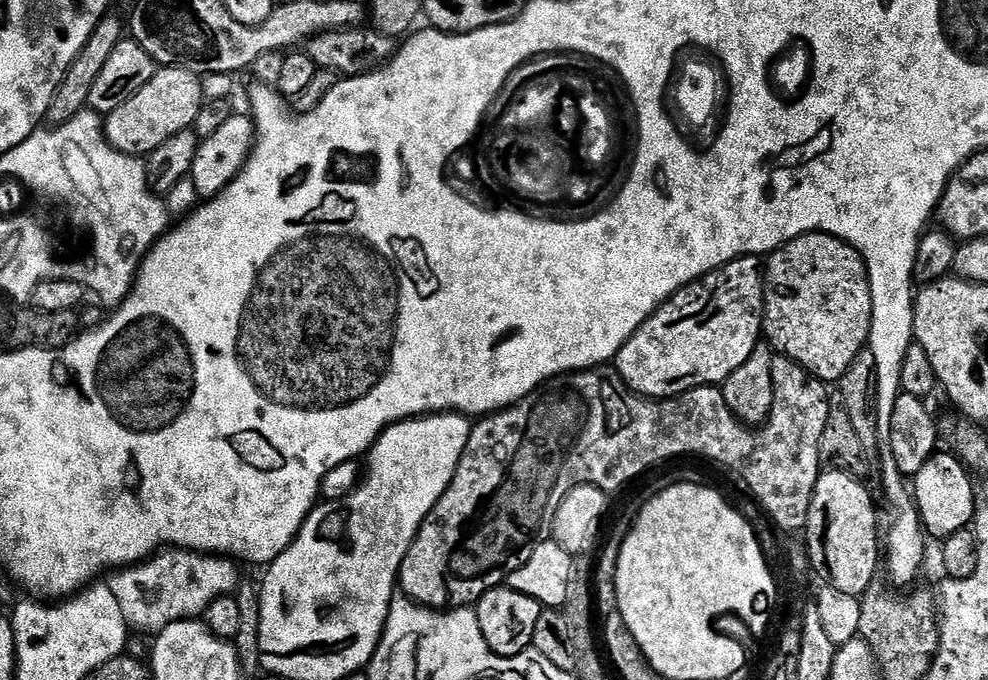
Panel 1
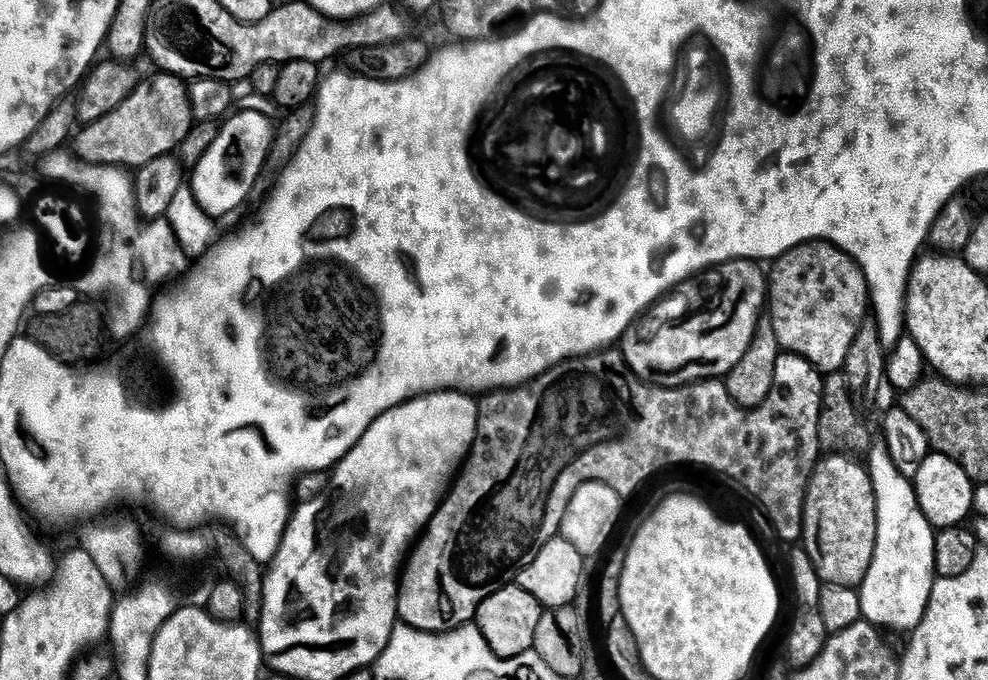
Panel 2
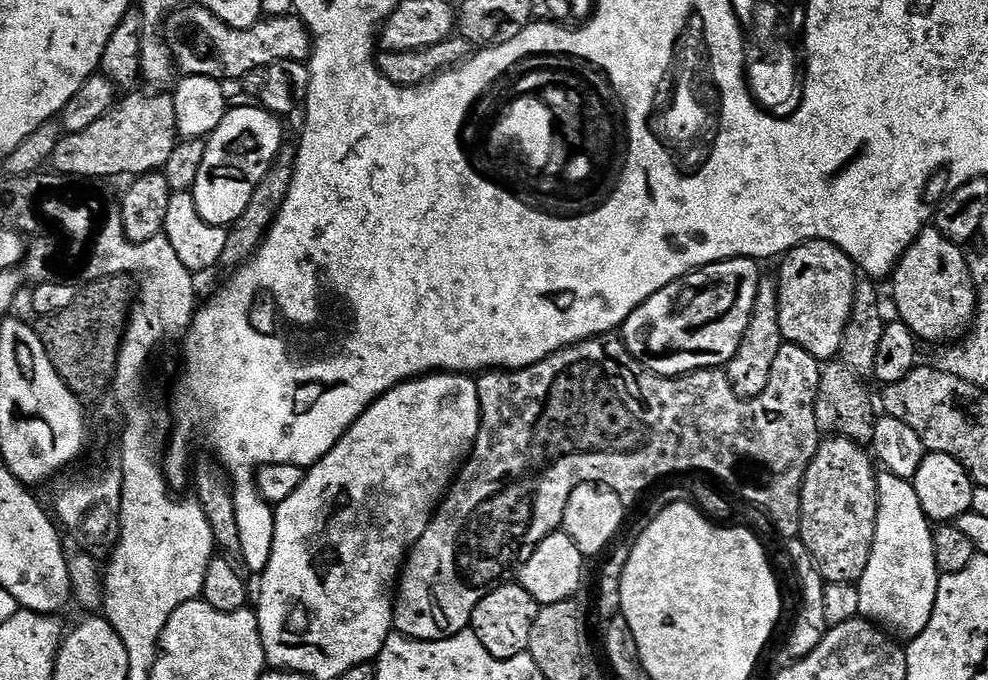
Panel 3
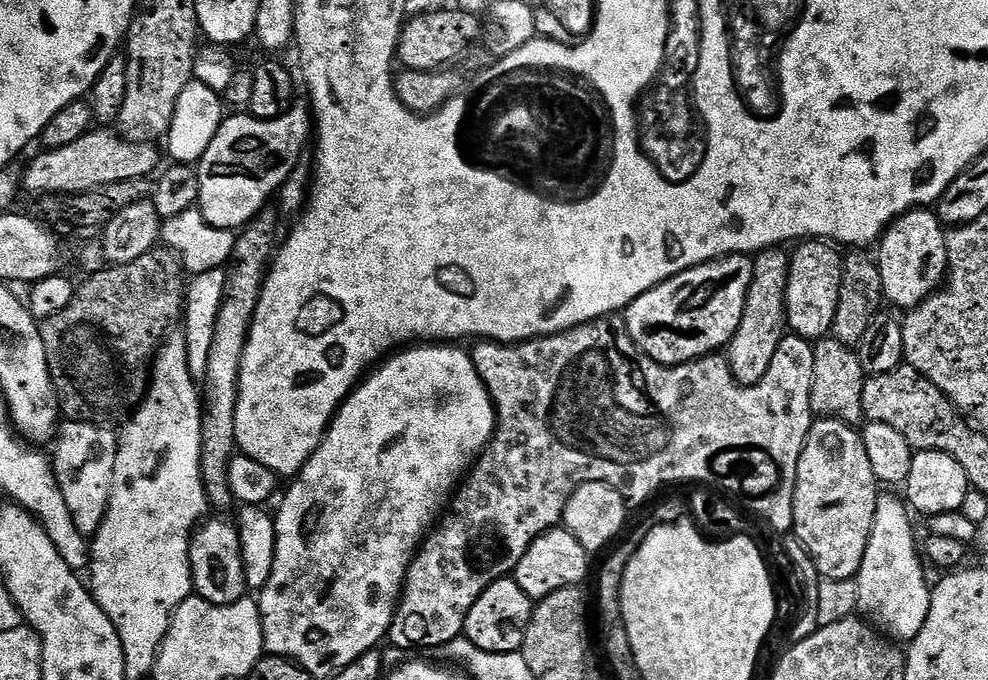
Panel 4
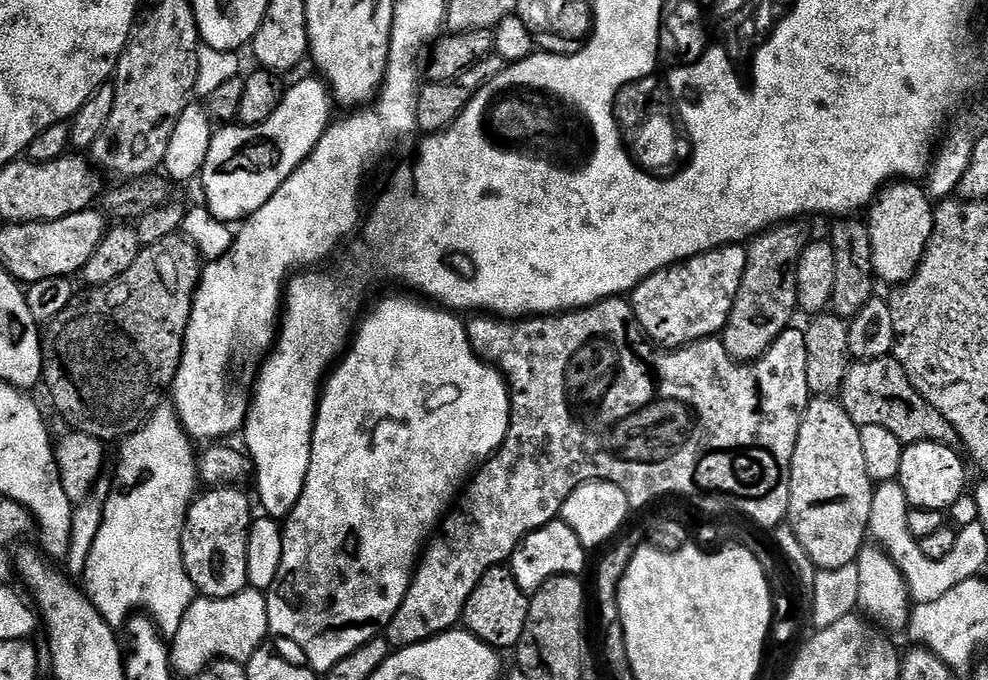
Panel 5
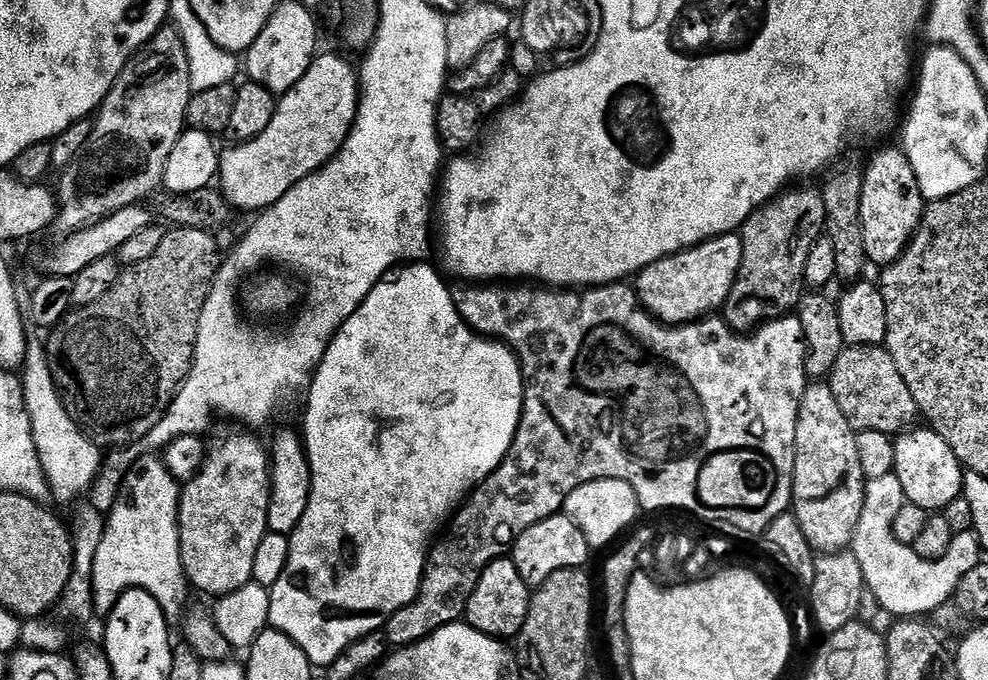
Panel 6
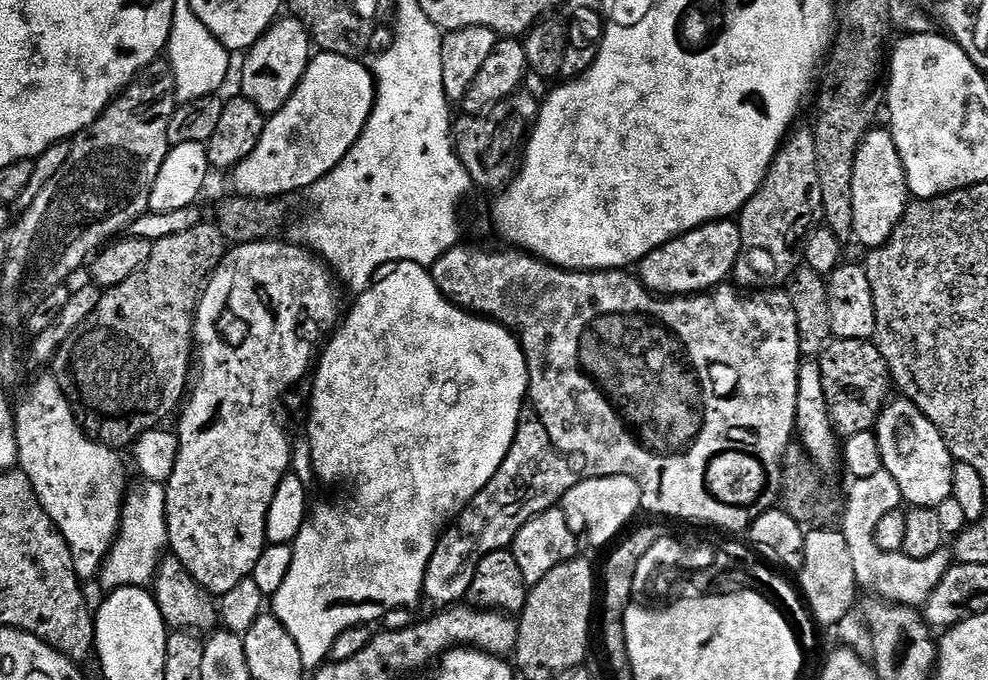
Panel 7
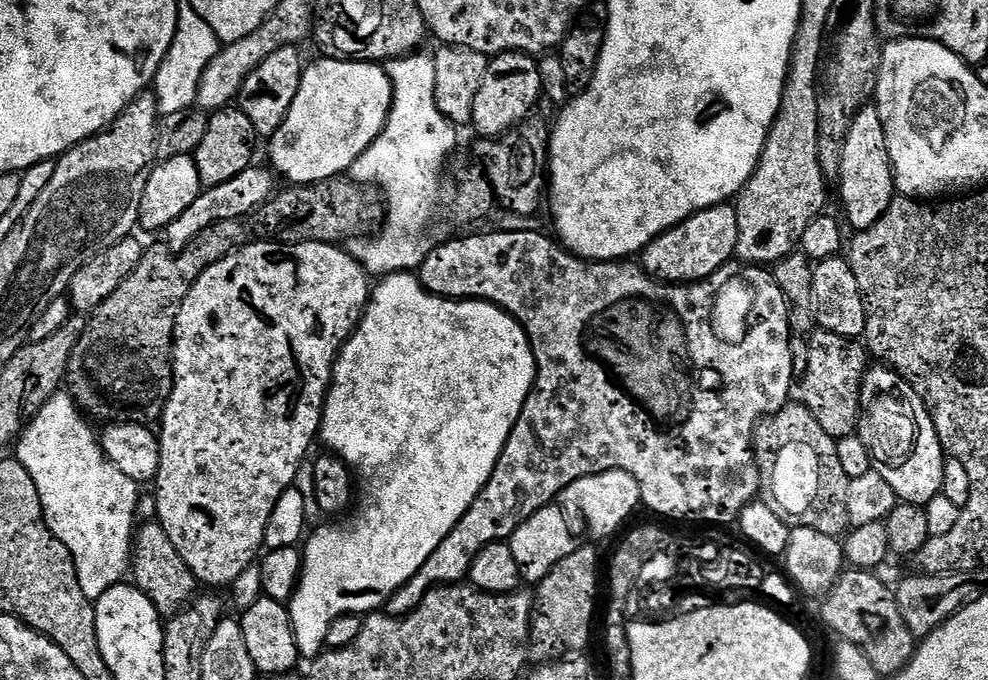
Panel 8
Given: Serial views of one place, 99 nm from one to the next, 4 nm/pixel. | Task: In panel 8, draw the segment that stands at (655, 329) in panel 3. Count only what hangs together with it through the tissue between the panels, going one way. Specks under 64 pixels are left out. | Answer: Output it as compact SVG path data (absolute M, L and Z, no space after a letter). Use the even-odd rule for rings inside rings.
M731 203L718 204L696 212L690 218L683 220L678 226L666 230L658 238L654 238L639 253L638 260L645 272L655 280L663 280L670 284L695 284L698 280L705 280L712 276L718 269L724 267L736 256L738 246L738 214Z

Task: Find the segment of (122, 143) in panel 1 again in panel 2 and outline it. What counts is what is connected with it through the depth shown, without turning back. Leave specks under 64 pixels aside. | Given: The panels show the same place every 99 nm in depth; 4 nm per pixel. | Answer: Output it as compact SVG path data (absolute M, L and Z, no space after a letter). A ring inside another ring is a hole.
M155 75L149 80L148 77L141 79L122 106L98 118L98 122L81 127L75 137L75 155L89 164L111 164L135 170L154 158L175 153L194 123L192 103L188 97L189 85L178 76Z

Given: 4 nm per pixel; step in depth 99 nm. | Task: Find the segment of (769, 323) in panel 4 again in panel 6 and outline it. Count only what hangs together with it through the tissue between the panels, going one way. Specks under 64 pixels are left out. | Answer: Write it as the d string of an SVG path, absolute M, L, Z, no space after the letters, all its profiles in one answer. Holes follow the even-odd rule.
M800 186L789 187L773 196L757 212L752 212L748 221L738 230L742 242L742 266L738 270L728 301L724 303L722 318L741 334L747 334L770 320L795 313L800 307L801 296L805 295L806 258L810 258L810 246L814 246L814 242L825 235L826 202L819 187L796 187Z

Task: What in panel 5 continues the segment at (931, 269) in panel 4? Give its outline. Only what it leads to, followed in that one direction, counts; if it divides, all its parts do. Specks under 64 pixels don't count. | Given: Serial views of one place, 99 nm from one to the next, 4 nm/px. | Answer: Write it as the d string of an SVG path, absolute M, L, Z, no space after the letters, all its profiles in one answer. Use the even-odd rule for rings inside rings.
M892 182L871 205L871 212L872 217L867 217L866 223L874 250L872 268L876 271L876 279L883 283L885 280L891 286L902 285L918 270L924 250L932 237L936 221L933 201L919 183Z

